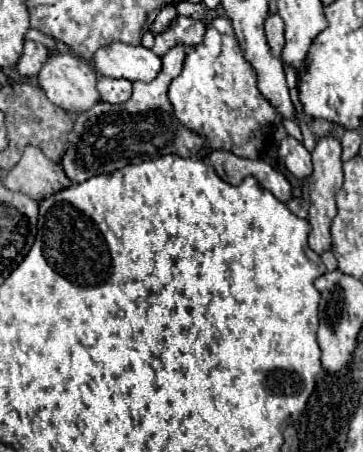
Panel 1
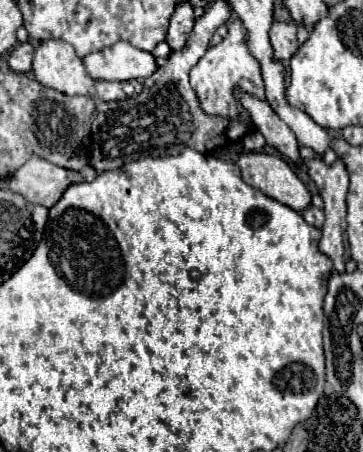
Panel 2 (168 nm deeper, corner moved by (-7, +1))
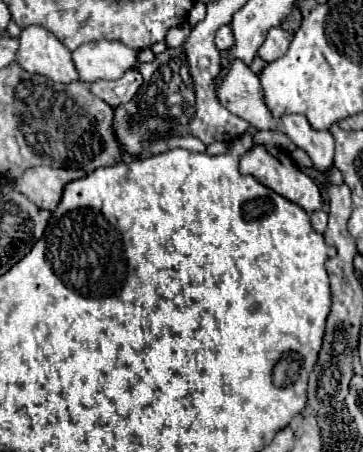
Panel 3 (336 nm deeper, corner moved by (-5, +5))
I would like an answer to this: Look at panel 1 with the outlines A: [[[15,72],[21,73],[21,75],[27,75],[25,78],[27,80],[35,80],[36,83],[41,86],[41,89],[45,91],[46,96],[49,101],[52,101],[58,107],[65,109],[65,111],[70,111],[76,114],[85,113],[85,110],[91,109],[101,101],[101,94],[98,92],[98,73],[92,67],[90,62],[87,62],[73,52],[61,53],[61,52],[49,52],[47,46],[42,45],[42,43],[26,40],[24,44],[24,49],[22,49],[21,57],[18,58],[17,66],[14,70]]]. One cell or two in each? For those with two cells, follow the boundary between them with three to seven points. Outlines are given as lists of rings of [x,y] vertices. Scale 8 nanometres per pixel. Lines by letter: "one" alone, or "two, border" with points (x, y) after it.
A: two, border (51, 52), (42, 64), (35, 79)

